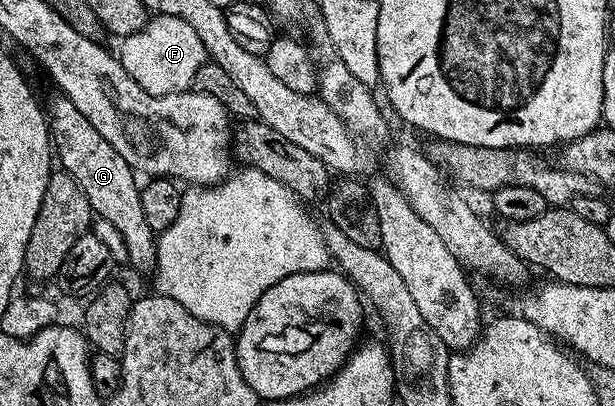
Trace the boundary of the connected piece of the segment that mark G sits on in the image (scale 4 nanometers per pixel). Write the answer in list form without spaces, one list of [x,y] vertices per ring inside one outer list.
[[[56,93],[54,97],[51,107],[48,105],[45,113],[53,139],[53,154],[58,165],[60,162],[63,165],[60,167],[73,176],[73,180],[77,180],[81,192],[85,192],[85,200],[89,200],[92,215],[95,218],[109,220],[109,224],[113,224],[113,228],[121,232],[121,240],[125,240],[127,262],[135,265],[139,270],[150,271],[155,265],[157,232],[149,228],[145,220],[145,212],[141,208],[141,196],[139,195],[141,182],[137,177],[137,172],[132,166],[125,164],[125,156],[121,156],[121,152],[117,152],[117,148],[113,148],[113,144],[109,144],[109,140],[105,140],[105,136],[101,136],[101,132],[97,132],[97,128],[93,128],[93,124],[89,124],[89,120],[85,120],[81,112],[77,112],[77,108],[73,108],[73,100],[69,100],[60,93]]]

